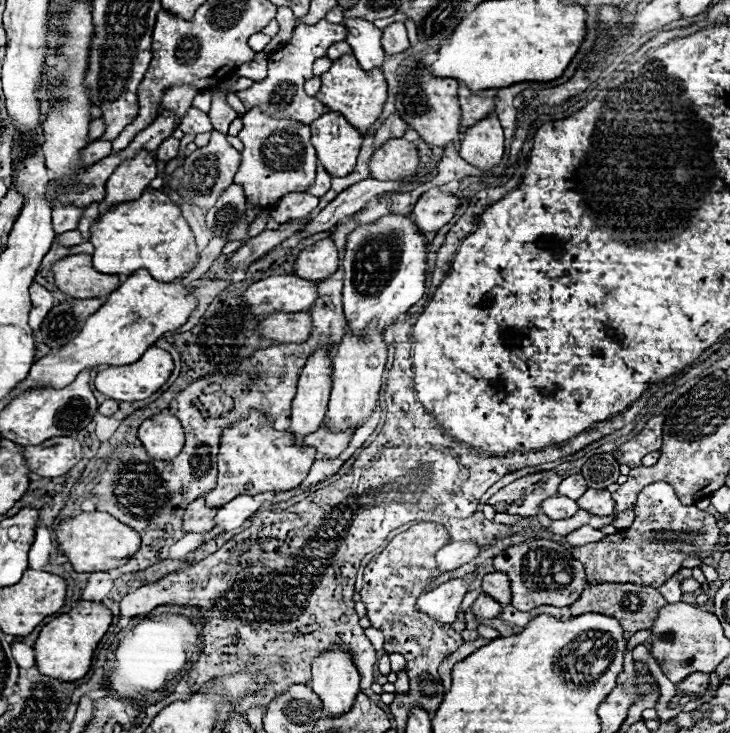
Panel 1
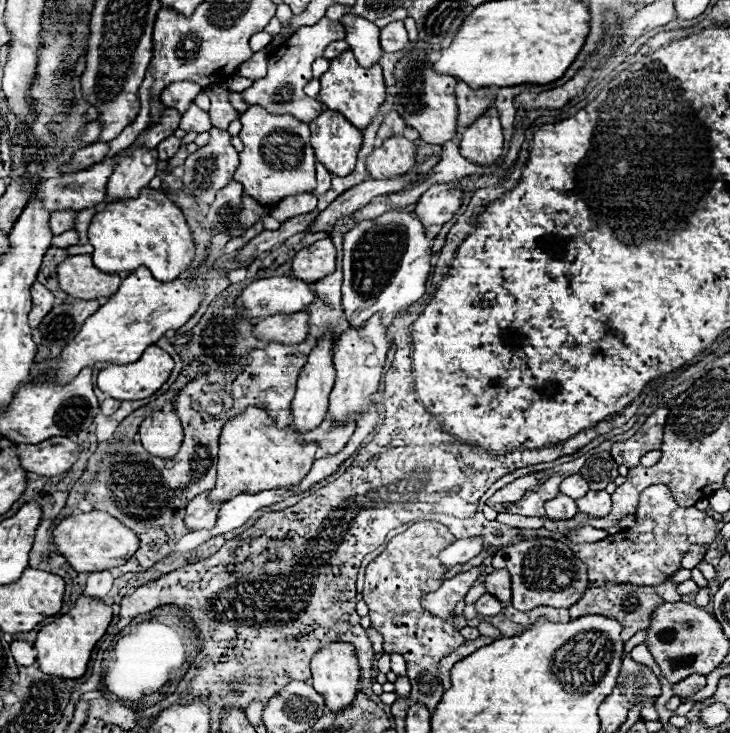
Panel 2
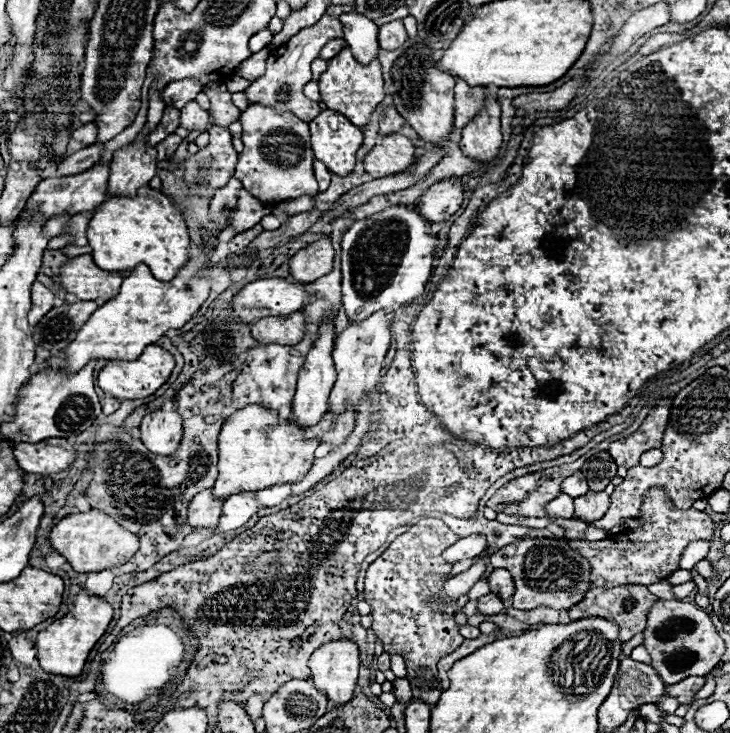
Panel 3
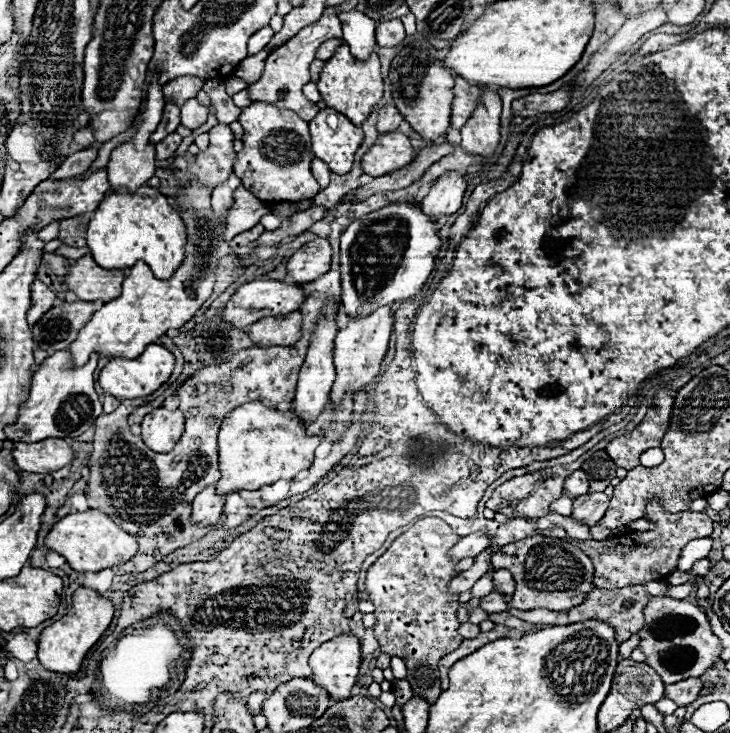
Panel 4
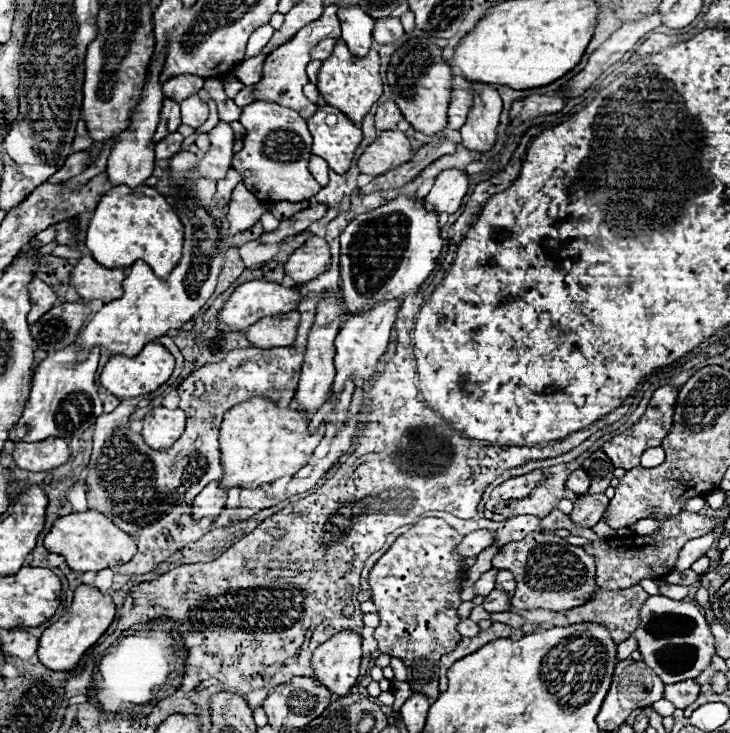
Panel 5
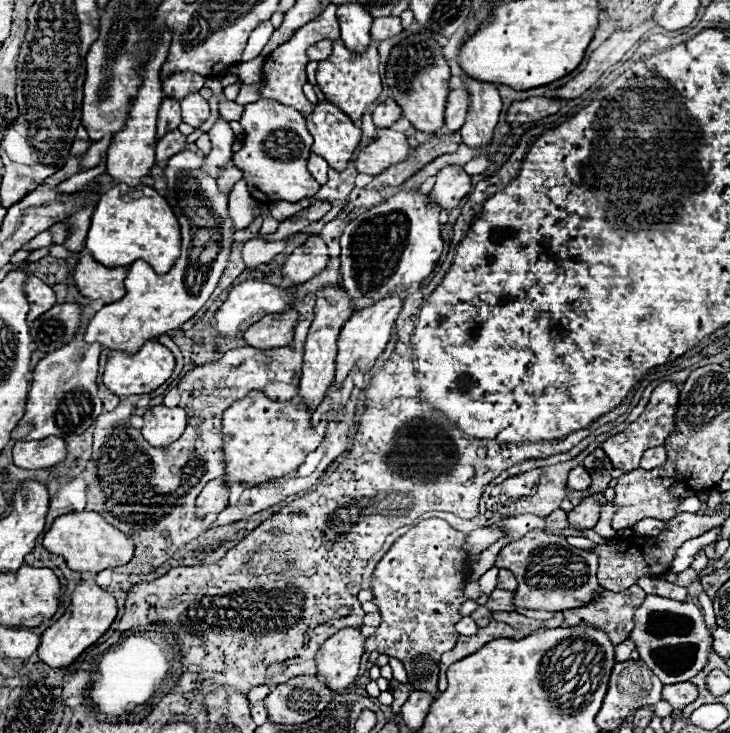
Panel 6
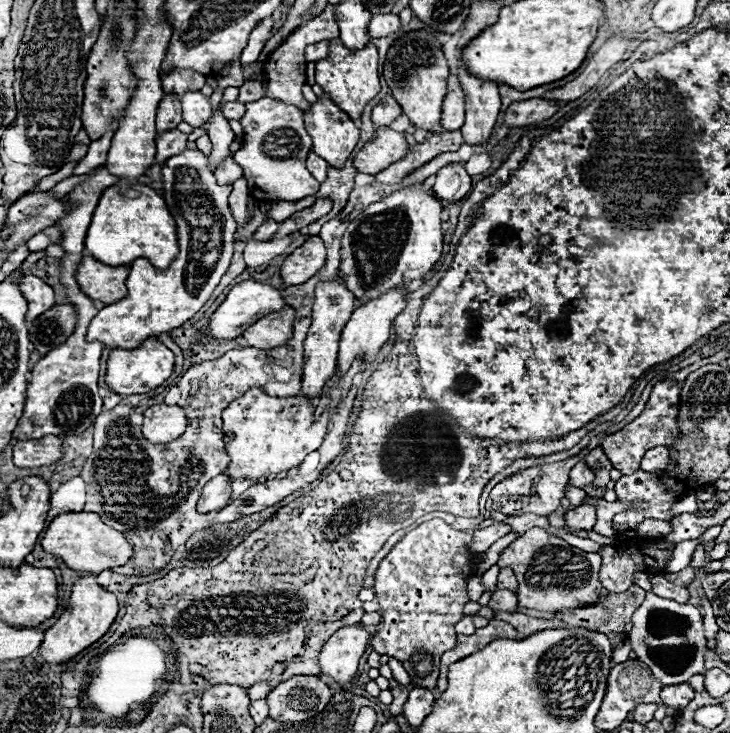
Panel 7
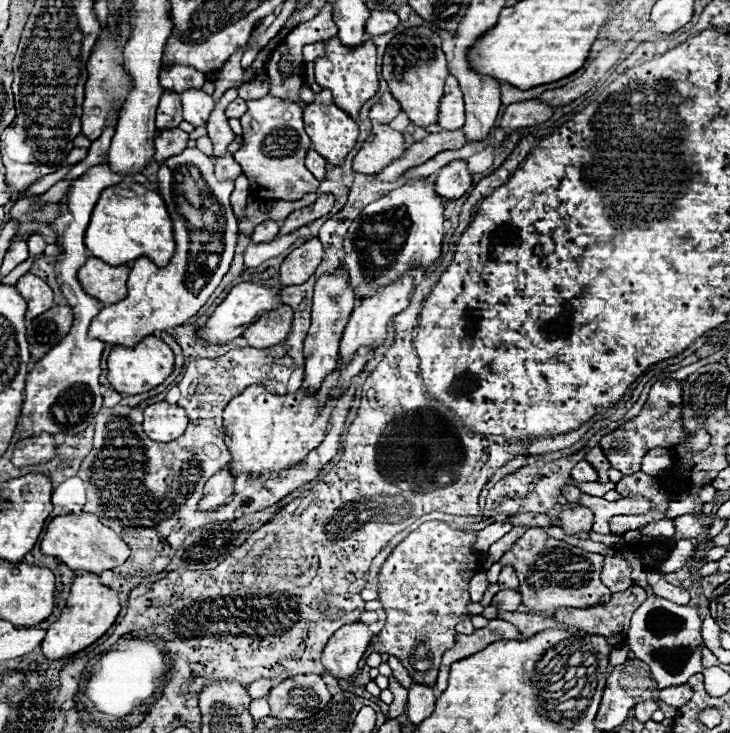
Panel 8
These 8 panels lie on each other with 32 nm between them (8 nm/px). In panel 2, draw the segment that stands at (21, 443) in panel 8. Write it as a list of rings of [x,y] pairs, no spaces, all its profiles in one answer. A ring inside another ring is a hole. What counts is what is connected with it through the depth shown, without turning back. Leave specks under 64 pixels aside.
[[[48,438],[42,444],[20,444],[18,456],[28,472],[50,478],[68,472],[76,464],[80,446],[70,438]]]

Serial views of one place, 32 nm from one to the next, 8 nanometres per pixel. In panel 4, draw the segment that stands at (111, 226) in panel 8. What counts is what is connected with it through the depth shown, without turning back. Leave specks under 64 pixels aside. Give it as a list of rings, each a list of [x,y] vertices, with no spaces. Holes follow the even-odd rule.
[[[140,186],[134,194],[128,194],[126,190],[108,192],[104,202],[96,208],[94,218],[88,222],[86,240],[100,268],[126,270],[142,260],[152,268],[156,278],[170,280],[174,270],[184,262],[188,238],[186,226],[178,210],[168,204],[168,198],[156,188]]]

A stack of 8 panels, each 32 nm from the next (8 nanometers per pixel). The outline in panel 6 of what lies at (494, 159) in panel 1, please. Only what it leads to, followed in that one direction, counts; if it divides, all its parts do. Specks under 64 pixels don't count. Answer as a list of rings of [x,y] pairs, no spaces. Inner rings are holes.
[[[464,74],[462,78],[470,90],[470,108],[468,108],[464,130],[460,128],[460,134],[464,136],[466,146],[488,148],[494,138],[494,128],[498,124],[502,100],[494,84],[478,82]]]

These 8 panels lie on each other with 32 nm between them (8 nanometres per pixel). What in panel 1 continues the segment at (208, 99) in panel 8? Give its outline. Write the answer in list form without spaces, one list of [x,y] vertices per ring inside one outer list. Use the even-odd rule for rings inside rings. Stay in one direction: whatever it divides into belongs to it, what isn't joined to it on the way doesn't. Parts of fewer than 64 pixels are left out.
[[[190,108],[188,114],[182,118],[178,128],[184,134],[202,134],[202,132],[212,132],[212,124],[206,112],[200,112],[198,108]]]

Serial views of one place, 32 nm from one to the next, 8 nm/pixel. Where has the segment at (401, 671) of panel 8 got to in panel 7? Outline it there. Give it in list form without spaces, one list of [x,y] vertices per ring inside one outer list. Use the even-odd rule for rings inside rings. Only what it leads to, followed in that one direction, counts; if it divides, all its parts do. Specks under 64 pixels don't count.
[[[390,658],[388,666],[390,666],[390,668],[392,668],[392,672],[394,672],[394,680],[398,680],[398,682],[400,682],[400,684],[404,684],[404,686],[408,686],[408,684],[410,684],[410,678],[408,678],[408,674],[406,674],[404,666],[402,666],[396,658]]]

